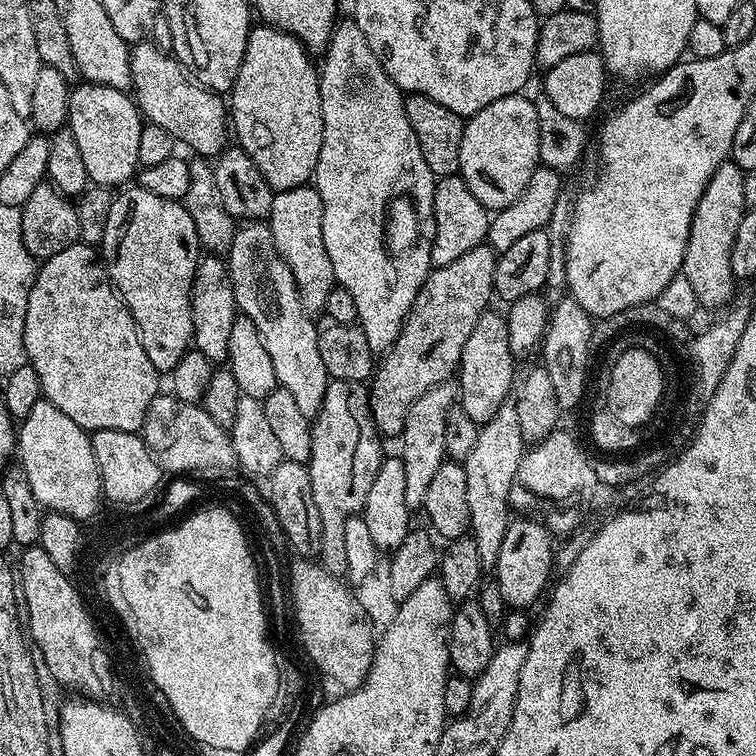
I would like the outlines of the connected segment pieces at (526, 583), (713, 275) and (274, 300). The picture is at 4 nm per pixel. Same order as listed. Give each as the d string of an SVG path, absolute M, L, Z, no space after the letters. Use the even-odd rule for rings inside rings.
M524 518L528 520L513 519L506 530L506 538L502 538L502 550L498 550L496 567L494 569L494 581L502 592L502 598L505 600L507 607L512 610L528 610L531 604L545 595L554 573L554 540L553 533L544 527L543 523L536 518Z
M720 164L718 170L714 170L702 198L698 198L698 206L692 215L682 274L686 282L690 282L694 294L698 294L700 308L704 310L720 310L729 305L732 302L732 291L738 285L738 278L732 273L730 266L730 254L734 250L734 238L746 211L742 194L744 174L736 164Z
M241 223L226 254L226 263L234 286L236 307L258 326L258 334L262 334L262 342L266 342L266 351L270 353L277 385L294 394L294 403L302 409L302 414L315 418L330 379L318 350L320 332L312 321L315 319L302 306L294 274L290 274L290 266L286 266L278 254L267 223Z

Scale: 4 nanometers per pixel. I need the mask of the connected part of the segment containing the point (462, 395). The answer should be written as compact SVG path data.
M495 310L482 313L478 318L478 326L474 326L474 330L470 330L470 338L466 338L466 346L462 346L462 358L458 369L458 380L460 376L458 406L466 414L470 414L470 418L474 418L476 424L481 425L490 422L490 418L494 418L494 414L498 414L498 410L504 404L509 403L510 397L514 392L514 385L518 380L516 364L518 364L517 357L513 356L510 350L507 319L501 313L499 316Z

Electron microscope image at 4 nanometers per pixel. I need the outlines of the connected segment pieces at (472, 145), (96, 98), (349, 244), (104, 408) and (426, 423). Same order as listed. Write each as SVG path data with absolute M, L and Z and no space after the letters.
M517 94L498 98L498 102L490 102L490 106L464 120L458 174L486 209L510 206L526 190L530 174L540 164L538 114L535 103L526 97Z
M87 82L72 88L67 127L74 134L74 142L78 142L86 174L93 185L116 190L137 175L140 168L138 138L142 138L144 126L135 99L125 89Z
M347 19L337 23L323 53L324 65L321 63L318 68L324 129L314 187L322 198L322 242L326 242L326 254L330 254L339 287L350 290L358 306L358 324L366 334L366 342L370 342L370 350L373 354L384 354L395 346L414 300L406 296L406 290L392 290L392 268L388 266L380 246L381 211L389 198L408 196L412 191L422 192L424 225L431 229L437 177L427 166L419 149L418 138L404 113L405 93L386 75L378 58L374 58L374 50L366 46L366 37L362 30L358 30L355 19Z
M83 242L74 243L66 250L58 250L58 254L54 254L49 260L45 260L39 265L36 281L30 290L30 302L26 306L26 334L24 337L26 338L28 363L34 366L34 370L38 370L38 382L43 399L58 406L58 410L62 410L62 414L68 415L73 422L78 422L78 426L82 426L85 432L89 434L98 430L140 432L143 429L146 410L150 410L150 402L161 391L161 377L158 375L156 367L150 362L150 358L146 358L146 350L142 350L140 332L136 329L134 318L124 304L120 293L116 291L112 281L109 280L108 269L102 263L101 253L93 245Z
M448 382L432 387L418 398L410 409L402 433L404 445L398 449L398 455L406 466L406 502L409 509L423 507L427 487L434 478L435 471L446 462L446 420L456 402L455 387Z

